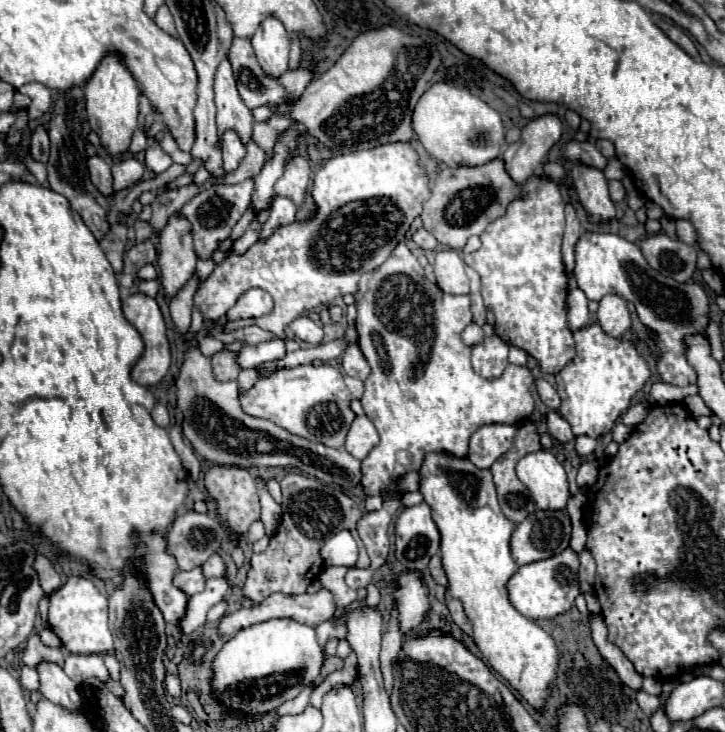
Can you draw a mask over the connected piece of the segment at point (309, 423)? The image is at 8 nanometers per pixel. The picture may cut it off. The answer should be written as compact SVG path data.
M300 365L278 371L260 379L250 391L242 393L240 403L248 415L268 419L294 435L324 443L328 447L344 445L346 433L356 417L350 409L350 391L344 385L342 373L332 365Z

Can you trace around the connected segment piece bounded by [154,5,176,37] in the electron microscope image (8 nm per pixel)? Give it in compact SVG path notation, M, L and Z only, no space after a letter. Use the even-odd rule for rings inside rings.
M160 5L160 9L158 9L156 15L154 15L154 21L156 21L156 25L158 25L160 29L164 29L166 33L170 33L170 35L176 37L176 27L174 27L172 15L170 15L170 11L168 11L166 5Z

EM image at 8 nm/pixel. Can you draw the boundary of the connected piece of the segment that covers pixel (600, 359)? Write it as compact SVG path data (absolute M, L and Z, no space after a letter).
M598 323L578 329L574 341L576 357L556 375L558 395L562 399L560 415L570 423L574 435L598 439L630 407L630 399L650 379L650 369L632 343L606 335Z

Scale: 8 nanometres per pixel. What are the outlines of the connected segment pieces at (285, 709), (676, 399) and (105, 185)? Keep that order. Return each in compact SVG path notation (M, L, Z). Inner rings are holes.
M306 687L296 699L286 701L284 705L280 705L280 707L276 709L276 713L278 713L278 715L298 715L298 713L302 713L302 711L308 707L310 693L312 693L312 687Z
M656 381L656 383L652 383L650 399L656 405L672 405L672 403L682 403L684 397L696 395L696 393L698 393L698 387L696 385L676 387L676 385L668 385L664 381Z
M98 155L90 157L90 159L88 159L88 171L90 171L92 183L96 185L96 189L98 189L102 195L114 193L114 189L112 189L112 173L110 173L110 165L108 165L104 159L100 159Z

